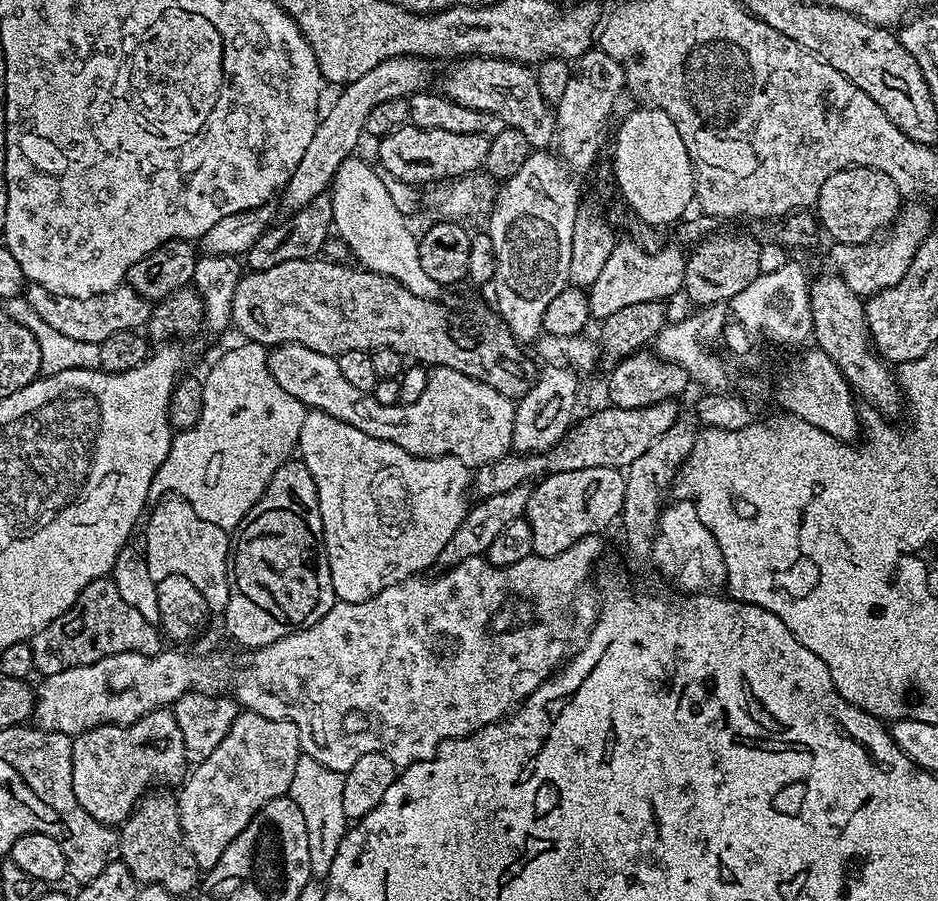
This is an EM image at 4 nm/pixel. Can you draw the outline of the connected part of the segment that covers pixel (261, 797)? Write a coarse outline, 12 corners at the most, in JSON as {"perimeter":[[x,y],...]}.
{"perimeter":[[237,715],[178,796],[184,841],[216,865],[288,795],[294,722]]}

